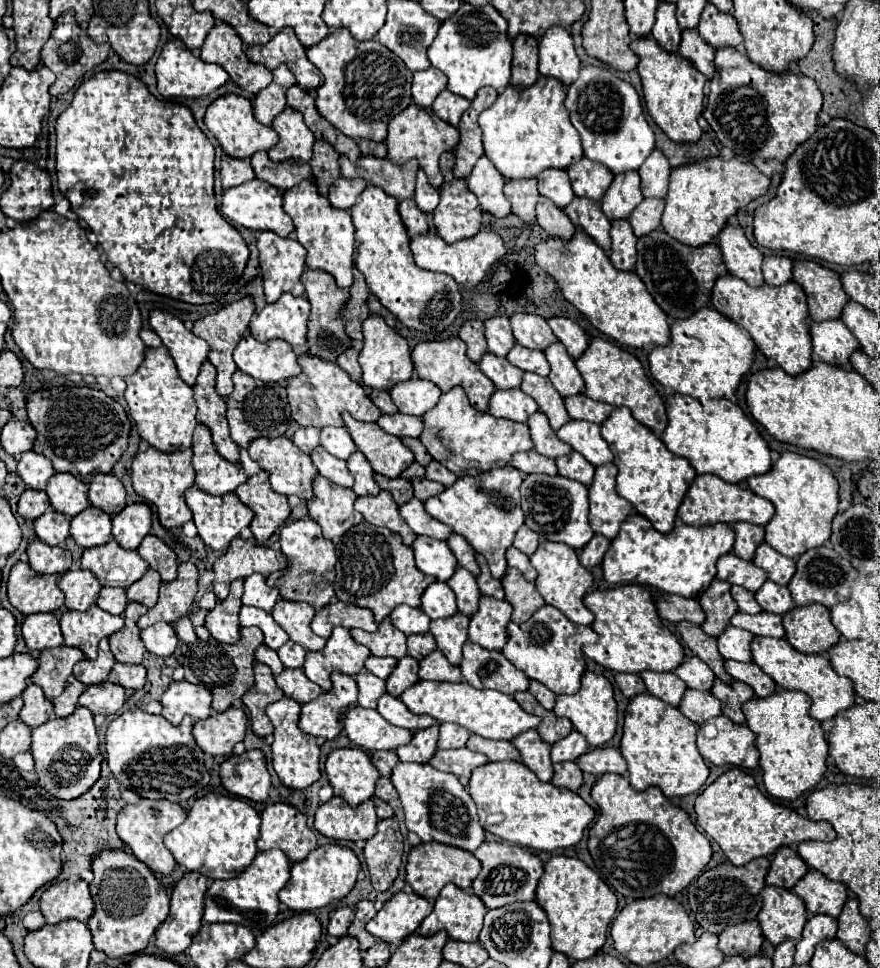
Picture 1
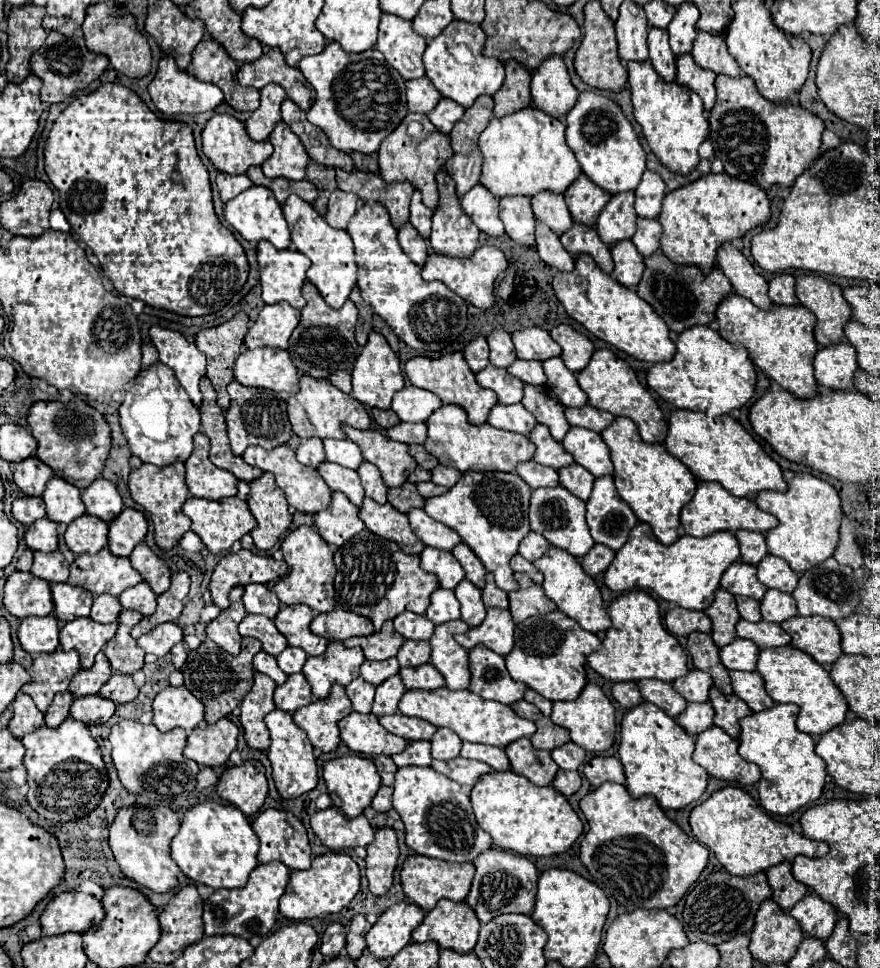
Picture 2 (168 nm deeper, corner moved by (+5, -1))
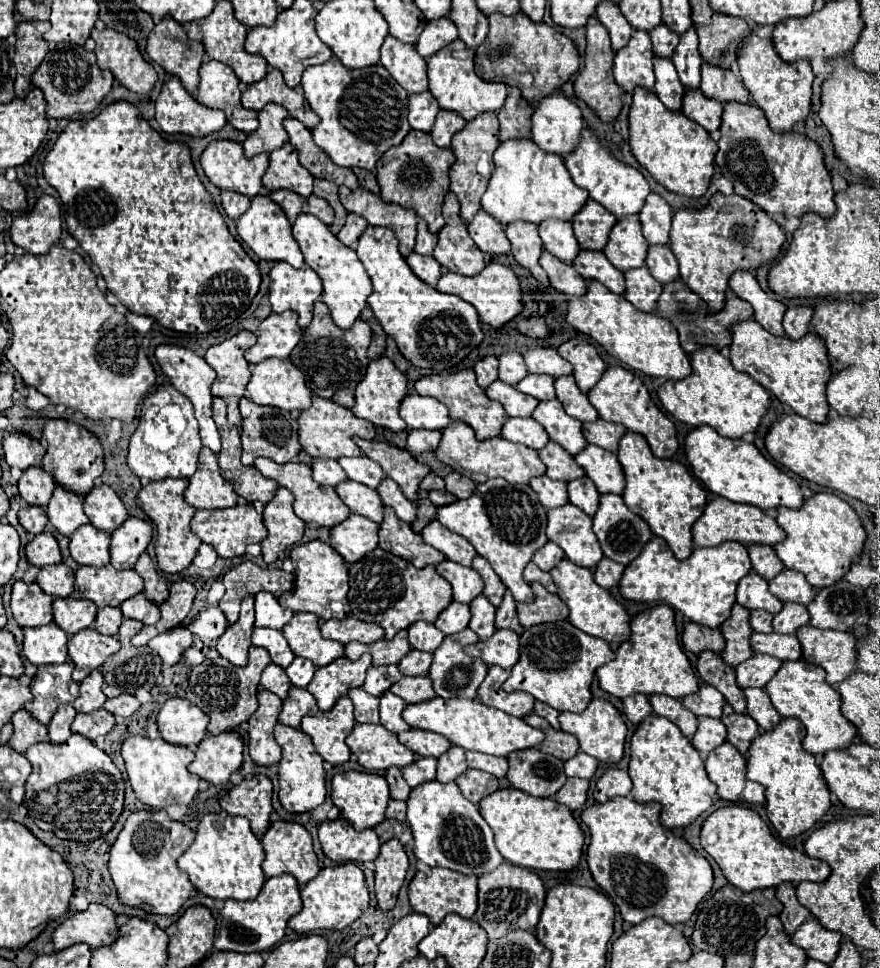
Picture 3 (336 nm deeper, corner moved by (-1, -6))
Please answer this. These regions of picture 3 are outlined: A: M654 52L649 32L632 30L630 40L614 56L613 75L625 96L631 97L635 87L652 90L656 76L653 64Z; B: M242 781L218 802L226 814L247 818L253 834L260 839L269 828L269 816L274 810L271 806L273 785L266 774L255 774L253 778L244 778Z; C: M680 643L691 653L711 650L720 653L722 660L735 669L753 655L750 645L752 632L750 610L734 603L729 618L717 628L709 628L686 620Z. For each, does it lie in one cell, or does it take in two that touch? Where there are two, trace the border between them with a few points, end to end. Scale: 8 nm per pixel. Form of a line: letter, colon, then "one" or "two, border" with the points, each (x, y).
A: one
B: one
C: two, border (718, 626), (724, 639), (724, 645), (720, 653)

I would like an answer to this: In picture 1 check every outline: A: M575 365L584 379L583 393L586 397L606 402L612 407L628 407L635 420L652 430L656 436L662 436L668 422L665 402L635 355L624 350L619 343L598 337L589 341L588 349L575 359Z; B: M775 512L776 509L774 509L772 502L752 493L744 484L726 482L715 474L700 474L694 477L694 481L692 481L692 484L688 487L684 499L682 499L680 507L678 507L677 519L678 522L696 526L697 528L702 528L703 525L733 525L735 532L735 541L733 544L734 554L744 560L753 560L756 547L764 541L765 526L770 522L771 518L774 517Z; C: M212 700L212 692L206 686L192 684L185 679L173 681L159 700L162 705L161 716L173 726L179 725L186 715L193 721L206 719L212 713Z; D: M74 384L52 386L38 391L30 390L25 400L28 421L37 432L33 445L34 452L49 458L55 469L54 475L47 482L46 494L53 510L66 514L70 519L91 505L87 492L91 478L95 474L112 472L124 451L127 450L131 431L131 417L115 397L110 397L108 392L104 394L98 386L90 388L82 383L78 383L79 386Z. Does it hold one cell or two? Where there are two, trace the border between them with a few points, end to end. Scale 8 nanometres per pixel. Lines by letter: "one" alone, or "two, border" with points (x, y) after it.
A: one
B: two, border (733, 525), (737, 521), (749, 521), (764, 527)
C: one
D: two, border (55, 473), (69, 472), (87, 484)

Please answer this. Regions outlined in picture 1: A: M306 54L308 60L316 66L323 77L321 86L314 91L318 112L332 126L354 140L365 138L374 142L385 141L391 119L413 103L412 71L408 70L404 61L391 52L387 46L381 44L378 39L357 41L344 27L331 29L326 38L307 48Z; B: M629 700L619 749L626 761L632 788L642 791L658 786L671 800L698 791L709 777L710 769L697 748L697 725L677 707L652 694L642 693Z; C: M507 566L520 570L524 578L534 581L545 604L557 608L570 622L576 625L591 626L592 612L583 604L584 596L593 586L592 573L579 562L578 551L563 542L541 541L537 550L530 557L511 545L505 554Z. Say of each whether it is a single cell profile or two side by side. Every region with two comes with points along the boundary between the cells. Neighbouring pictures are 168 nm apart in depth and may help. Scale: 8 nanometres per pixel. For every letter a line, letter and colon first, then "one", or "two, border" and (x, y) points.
A: one
B: one
C: two, border (529, 557), (528, 559), (537, 574), (534, 580)

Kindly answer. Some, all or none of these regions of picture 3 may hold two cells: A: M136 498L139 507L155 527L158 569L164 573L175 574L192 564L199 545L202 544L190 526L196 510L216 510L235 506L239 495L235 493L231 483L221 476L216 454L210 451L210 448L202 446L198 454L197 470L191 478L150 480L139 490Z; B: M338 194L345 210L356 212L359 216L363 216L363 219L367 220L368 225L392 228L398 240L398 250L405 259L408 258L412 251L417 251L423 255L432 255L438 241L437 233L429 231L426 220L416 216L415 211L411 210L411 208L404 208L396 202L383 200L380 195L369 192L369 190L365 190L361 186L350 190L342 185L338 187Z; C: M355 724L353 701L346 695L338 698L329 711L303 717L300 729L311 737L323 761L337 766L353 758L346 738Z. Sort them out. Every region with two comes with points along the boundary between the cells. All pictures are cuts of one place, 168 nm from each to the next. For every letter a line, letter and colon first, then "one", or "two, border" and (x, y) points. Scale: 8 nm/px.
A: two, border (188, 478), (183, 497), (196, 509)
B: two, border (419, 218), (416, 224), (414, 250)
C: one

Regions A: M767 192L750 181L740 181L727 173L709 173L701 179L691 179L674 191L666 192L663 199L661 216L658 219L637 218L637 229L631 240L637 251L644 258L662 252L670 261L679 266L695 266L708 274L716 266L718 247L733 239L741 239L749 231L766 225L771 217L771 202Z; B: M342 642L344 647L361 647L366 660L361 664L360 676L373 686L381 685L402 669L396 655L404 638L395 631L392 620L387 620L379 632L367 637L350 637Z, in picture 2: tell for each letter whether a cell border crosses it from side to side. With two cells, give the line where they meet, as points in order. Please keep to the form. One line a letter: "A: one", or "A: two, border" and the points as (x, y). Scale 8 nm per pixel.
A: two, border (658, 219), (662, 228), (659, 240), (660, 251)
B: two, border (395, 657), (390, 656), (383, 660), (366, 660)

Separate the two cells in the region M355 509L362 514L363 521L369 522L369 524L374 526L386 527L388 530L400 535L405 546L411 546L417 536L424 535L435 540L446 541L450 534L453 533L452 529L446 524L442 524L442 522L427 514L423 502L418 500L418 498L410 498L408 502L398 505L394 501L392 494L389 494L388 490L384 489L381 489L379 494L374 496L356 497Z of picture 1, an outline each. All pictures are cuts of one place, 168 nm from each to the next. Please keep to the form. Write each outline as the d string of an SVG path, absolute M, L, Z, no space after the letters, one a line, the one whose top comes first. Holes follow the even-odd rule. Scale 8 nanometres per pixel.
M384 489L374 496L356 497L355 501L355 509L362 514L363 521L392 530L400 535L405 546L411 546L417 534L400 517L398 507L392 494Z
M413 497L408 502L399 504L398 510L405 524L417 536L424 535L435 540L446 541L450 534L453 533L452 529L446 524L442 524L442 522L427 514L423 502L418 500L418 498Z

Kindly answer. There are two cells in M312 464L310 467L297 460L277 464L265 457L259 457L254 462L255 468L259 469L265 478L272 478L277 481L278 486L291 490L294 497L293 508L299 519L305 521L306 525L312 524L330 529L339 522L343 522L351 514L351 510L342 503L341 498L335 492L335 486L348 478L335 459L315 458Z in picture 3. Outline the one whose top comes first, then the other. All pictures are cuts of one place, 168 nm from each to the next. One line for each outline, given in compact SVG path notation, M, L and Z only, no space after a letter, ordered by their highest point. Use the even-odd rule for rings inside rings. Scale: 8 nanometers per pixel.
M259 457L254 462L255 468L265 476L277 481L278 486L284 486L293 493L295 514L299 519L305 521L306 525L318 525L332 528L339 522L347 519L351 510L342 503L341 498L335 492L335 487L325 487L313 479L312 469L307 464L294 460L285 464L277 464L270 458Z
M331 458L313 459L312 469L313 479L325 487L335 487L339 482L347 480L347 476L341 465Z

